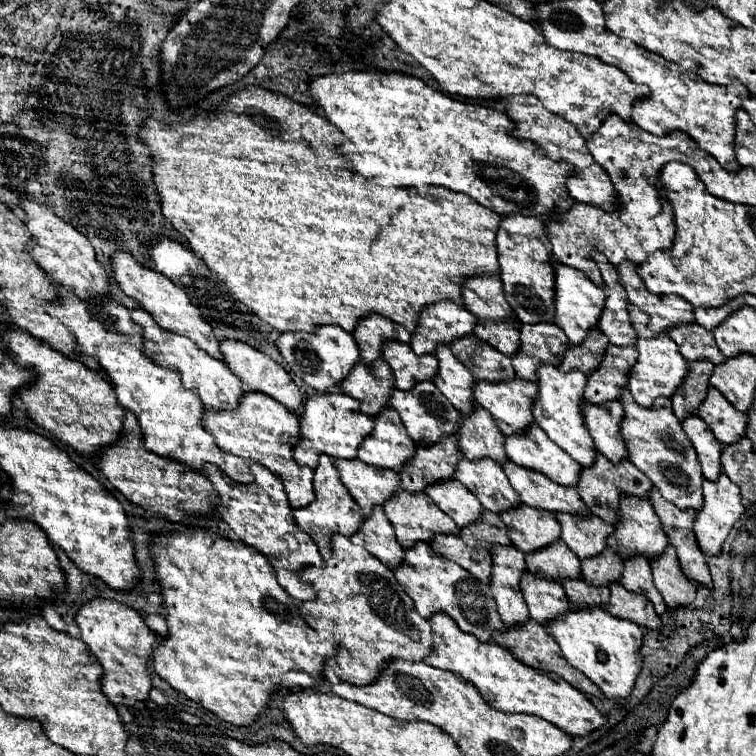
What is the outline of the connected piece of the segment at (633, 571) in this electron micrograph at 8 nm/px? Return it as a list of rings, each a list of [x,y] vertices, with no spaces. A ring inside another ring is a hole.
[[[635,556],[631,558],[629,562],[625,560],[625,572],[623,572],[623,578],[621,578],[621,586],[629,592],[635,592],[635,594],[643,594],[645,598],[649,598],[655,606],[655,612],[661,616],[665,614],[667,606],[659,594],[659,590],[655,588],[653,584],[653,576],[651,576],[651,566],[649,566],[649,560],[643,558],[643,556]]]

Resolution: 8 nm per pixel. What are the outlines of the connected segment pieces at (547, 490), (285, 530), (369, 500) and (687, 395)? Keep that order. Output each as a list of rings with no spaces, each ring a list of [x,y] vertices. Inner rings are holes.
[[[515,462],[503,464],[503,470],[523,504],[533,506],[537,510],[551,512],[551,514],[565,512],[565,514],[589,516],[589,508],[585,506],[585,502],[581,500],[575,488],[559,486],[547,476],[529,468],[525,470]]]
[[[251,462],[251,472],[255,474],[255,482],[245,486],[245,484],[235,484],[235,482],[231,482],[231,480],[229,480],[225,474],[221,474],[215,466],[207,466],[207,468],[205,468],[205,472],[207,472],[209,480],[211,480],[213,486],[219,490],[219,498],[221,498],[219,514],[221,514],[223,520],[231,526],[231,530],[239,536],[239,540],[241,540],[243,544],[247,544],[247,546],[259,550],[263,556],[267,557],[276,572],[276,578],[277,570],[291,570],[291,572],[295,572],[295,574],[299,576],[299,580],[301,580],[299,572],[301,572],[303,568],[307,568],[307,566],[321,566],[321,564],[323,564],[323,558],[321,558],[321,554],[319,554],[315,542],[313,542],[303,530],[299,530],[299,528],[295,526],[295,518],[291,518],[291,506],[289,506],[289,502],[287,502],[285,488],[283,488],[283,484],[279,482],[279,478],[277,478],[275,474],[271,474],[269,470],[265,470],[261,464]]]
[[[333,460],[341,472],[341,480],[359,504],[365,518],[375,506],[383,506],[399,488],[399,474],[385,468],[369,466],[361,460]]]
[[[699,360],[699,362],[691,364],[685,382],[671,398],[673,400],[673,412],[679,420],[689,418],[691,414],[697,414],[699,406],[703,404],[703,398],[707,396],[709,378],[713,374],[713,368],[715,366],[711,366],[711,362],[707,362],[707,360]]]

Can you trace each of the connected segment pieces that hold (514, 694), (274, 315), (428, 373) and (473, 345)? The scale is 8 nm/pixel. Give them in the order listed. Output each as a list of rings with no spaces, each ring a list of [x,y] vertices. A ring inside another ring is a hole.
[[[435,614],[431,618],[431,628],[435,654],[427,656],[425,662],[433,668],[453,672],[455,676],[477,686],[479,694],[495,710],[539,716],[555,724],[569,736],[587,736],[591,730],[597,730],[605,724],[603,714],[589,702],[589,698],[581,690],[575,690],[565,680],[551,680],[545,672],[527,668],[523,662],[515,660],[509,650],[503,650],[493,642],[477,642],[473,634],[463,634],[447,614]]]
[[[249,86],[241,92],[237,92],[235,96],[229,98],[229,102],[223,106],[221,112],[217,112],[217,116],[207,116],[207,114],[201,114],[189,122],[181,122],[181,124],[175,124],[173,128],[165,128],[163,124],[155,122],[155,120],[149,120],[141,130],[139,130],[139,136],[143,140],[143,144],[147,144],[153,152],[153,178],[155,178],[155,186],[157,186],[157,192],[161,196],[161,208],[163,208],[163,214],[167,220],[171,220],[171,224],[189,240],[193,252],[207,262],[209,270],[213,270],[225,284],[227,288],[243,302],[247,304],[261,320],[265,320],[269,326],[273,326],[275,330],[279,332],[315,332],[315,328],[319,326],[325,326],[325,324],[335,324],[335,326],[341,326],[343,330],[347,330],[349,334],[355,332],[355,326],[359,320],[363,320],[365,316],[369,314],[383,314],[383,318],[389,318],[391,322],[397,322],[399,326],[403,326],[407,332],[415,330],[415,322],[419,322],[419,310],[423,310],[423,306],[429,306],[431,302],[441,302],[443,298],[455,298],[455,302],[463,302],[463,294],[461,294],[461,286],[465,282],[465,278],[471,278],[471,276],[483,276],[483,274],[499,274],[499,262],[495,262],[495,234],[499,230],[499,214],[495,214],[493,210],[487,210],[485,206],[479,206],[473,198],[467,198],[463,194],[457,194],[449,188],[443,188],[443,186],[421,186],[421,188],[403,188],[403,186],[391,186],[387,182],[383,182],[381,178],[367,178],[363,174],[359,174],[355,170],[355,164],[357,158],[359,158],[359,148],[357,144],[353,144],[349,138],[343,136],[343,132],[337,128],[337,126],[331,126],[331,122],[325,120],[325,116],[321,114],[321,104],[319,104],[319,110],[309,110],[305,108],[303,104],[297,104],[293,100],[289,100],[287,96],[281,96],[281,94],[275,94],[275,92],[269,92],[265,88],[259,88],[259,86]]]
[[[385,342],[383,360],[391,366],[395,374],[395,386],[399,390],[411,390],[419,380],[433,380],[439,362],[431,354],[417,356],[411,346],[401,342]]]
[[[475,334],[455,340],[449,348],[477,380],[483,378],[485,382],[507,382],[507,378],[515,378],[511,360],[493,346],[487,346],[487,342],[479,340]]]

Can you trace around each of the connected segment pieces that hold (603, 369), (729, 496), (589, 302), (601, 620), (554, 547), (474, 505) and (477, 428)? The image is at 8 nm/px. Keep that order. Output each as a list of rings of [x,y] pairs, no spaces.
[[[607,346],[601,366],[587,376],[585,400],[589,404],[603,404],[609,400],[619,400],[619,390],[627,388],[627,374],[635,364],[635,346]]]
[[[725,472],[719,476],[717,482],[709,482],[709,480],[703,482],[703,496],[705,496],[705,506],[697,514],[695,536],[697,536],[699,548],[705,556],[719,556],[723,552],[725,538],[729,536],[729,532],[733,530],[737,520],[743,516],[745,506],[743,506],[741,494],[739,494],[739,486],[735,486]]]
[[[555,264],[555,306],[557,306],[555,324],[563,328],[571,344],[583,342],[583,338],[587,338],[587,330],[591,330],[591,326],[597,326],[599,314],[603,310],[603,298],[607,298],[603,290],[591,284],[591,280],[587,280],[587,276],[581,270]]]
[[[573,608],[573,610],[569,610],[569,614],[565,618],[557,618],[553,622],[549,622],[549,632],[561,646],[565,660],[573,668],[583,672],[591,682],[595,682],[607,698],[627,698],[631,694],[635,678],[641,672],[641,664],[643,664],[643,656],[639,654],[639,650],[643,646],[643,628],[639,624],[629,622],[629,620],[619,620],[611,614],[607,614],[603,608],[591,608],[591,610]]]
[[[559,540],[527,558],[527,570],[531,574],[541,574],[537,578],[547,578],[561,582],[563,578],[581,578],[581,560]]]
[[[447,480],[447,482],[439,482],[435,486],[429,486],[427,496],[431,496],[431,500],[447,514],[453,518],[453,522],[459,528],[465,528],[473,522],[477,522],[483,514],[483,506],[481,502],[475,498],[475,494],[471,494],[461,482],[457,480]]]
[[[477,406],[473,414],[463,416],[457,440],[461,444],[461,452],[471,462],[475,462],[477,458],[493,458],[499,464],[509,460],[505,456],[507,452],[503,446],[503,432],[495,426],[491,414],[487,414],[487,410],[483,410],[481,406]]]

